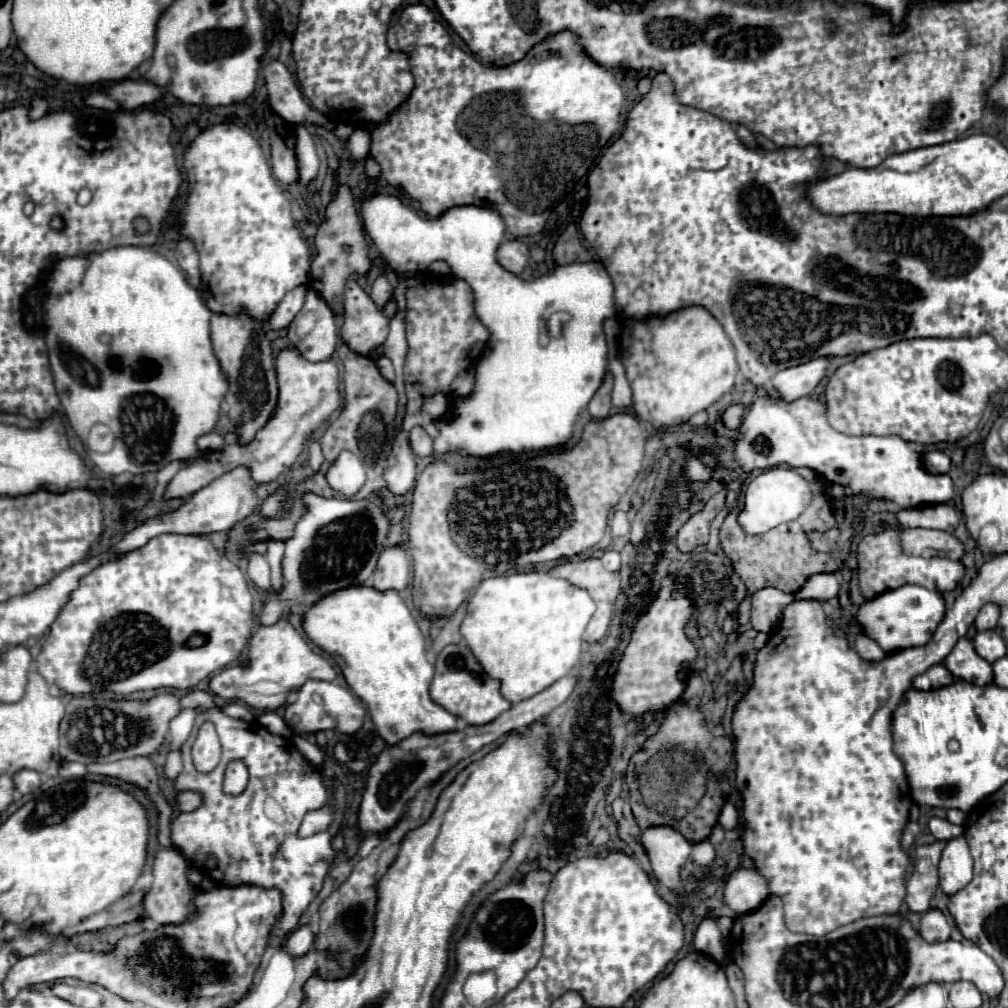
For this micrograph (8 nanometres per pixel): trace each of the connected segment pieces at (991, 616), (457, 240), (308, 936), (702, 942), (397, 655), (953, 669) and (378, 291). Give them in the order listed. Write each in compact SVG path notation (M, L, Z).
M985 604L975 618L975 628L977 630L991 630L991 628L995 628L997 620L999 620L999 606L997 604Z
M373 192L367 194L365 198L361 198L361 218L365 224L365 230L369 234L369 238L373 240L373 244L379 248L379 252L383 254L383 258L389 262L389 266L399 272L417 272L417 270L425 270L431 262L435 260L445 260L451 268L451 272L465 280L475 296L475 316L481 320L481 324L489 330L489 342L487 342L487 354L483 354L483 358L477 362L475 366L475 380L473 380L473 392L469 396L457 396L453 402L453 410L449 418L439 420L437 422L437 438L435 438L435 454L449 454L449 452L463 452L471 458L495 458L503 452L509 454L523 454L523 452L543 452L543 450L553 450L553 448L561 448L565 446L571 438L573 438L573 430L575 430L575 422L579 418L579 414L587 408L587 404L591 402L591 398L595 396L595 392L599 390L605 374L607 374L607 342L605 342L605 334L603 334L603 322L609 316L615 316L615 304L613 304L613 282L607 274L607 270L601 266L601 262L573 262L569 266L557 266L553 272L543 274L541 278L533 278L533 280L523 280L513 272L507 272L497 260L495 260L495 250L503 240L505 234L505 224L501 220L501 216L495 210L489 208L481 208L481 206L455 206L453 210L447 210L445 214L441 214L439 218L421 218L417 212L413 212L411 208L407 208L399 196L393 194L381 194L381 192Z
M299 926L285 940L285 950L291 958L301 958L309 954L309 950L313 948L313 942L315 942L315 936L313 936L311 926Z
M705 918L701 920L697 932L695 932L695 950L703 952L707 956L711 956L715 962L723 964L727 958L727 950L725 950L725 938L721 934L721 930L717 928L717 922L713 918Z
M351 586L333 592L309 608L303 628L341 666L349 688L367 704L375 730L387 746L395 746L415 732L443 734L457 730L457 716L429 698L425 678L433 678L433 666L425 656L425 640L395 590L377 592L365 586Z
M961 638L951 654L943 660L949 672L965 682L975 686L987 686L993 682L993 668L981 656L977 656L973 644L967 638Z
M379 276L379 278L375 280L369 296L371 296L371 300L381 308L381 306L385 306L385 302L389 300L389 292L391 292L391 288L389 288L387 278L385 278L385 276Z

